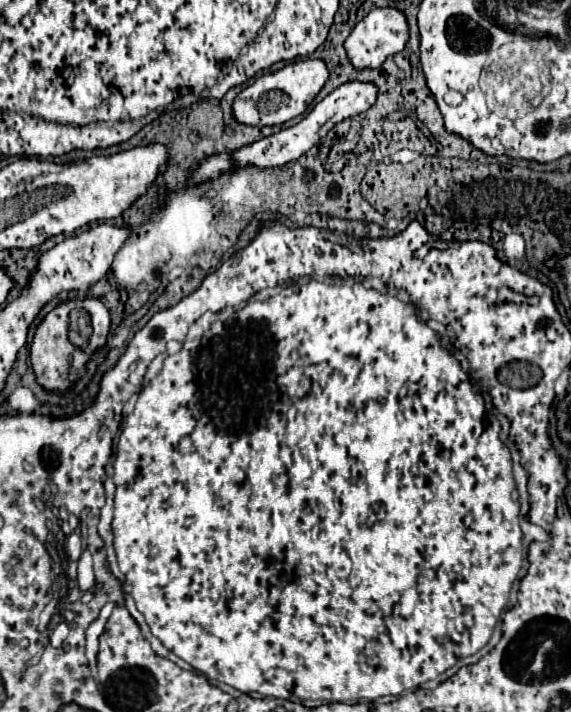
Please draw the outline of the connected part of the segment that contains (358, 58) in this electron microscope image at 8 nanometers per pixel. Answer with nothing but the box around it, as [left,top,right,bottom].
[345,8,407,70]

